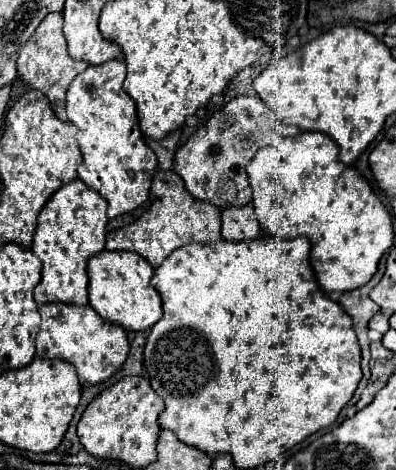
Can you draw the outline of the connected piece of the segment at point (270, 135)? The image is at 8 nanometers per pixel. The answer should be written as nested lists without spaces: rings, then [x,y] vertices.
[[[235,97],[217,111],[189,141],[175,153],[173,171],[185,181],[185,189],[199,201],[207,201],[219,209],[243,207],[251,203],[251,187],[245,165],[253,155],[277,137],[299,135],[301,131],[273,119],[273,113],[259,97]]]

